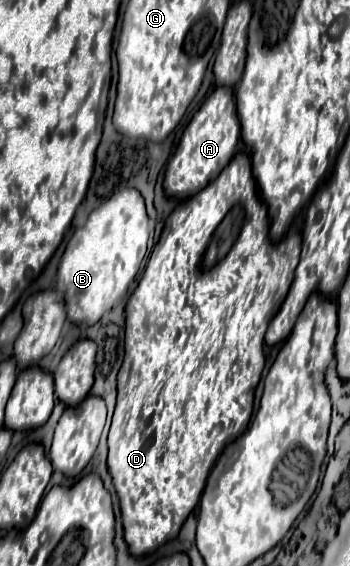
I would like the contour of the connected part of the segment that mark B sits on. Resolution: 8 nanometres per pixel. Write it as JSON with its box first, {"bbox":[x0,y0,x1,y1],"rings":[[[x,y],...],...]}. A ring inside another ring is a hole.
{"bbox":[55,188,149,324],"rings":[[[135,188],[115,192],[89,214],[85,226],[73,232],[57,270],[55,288],[63,292],[71,322],[93,324],[125,296],[147,254],[147,238],[149,216],[143,196]]]}

